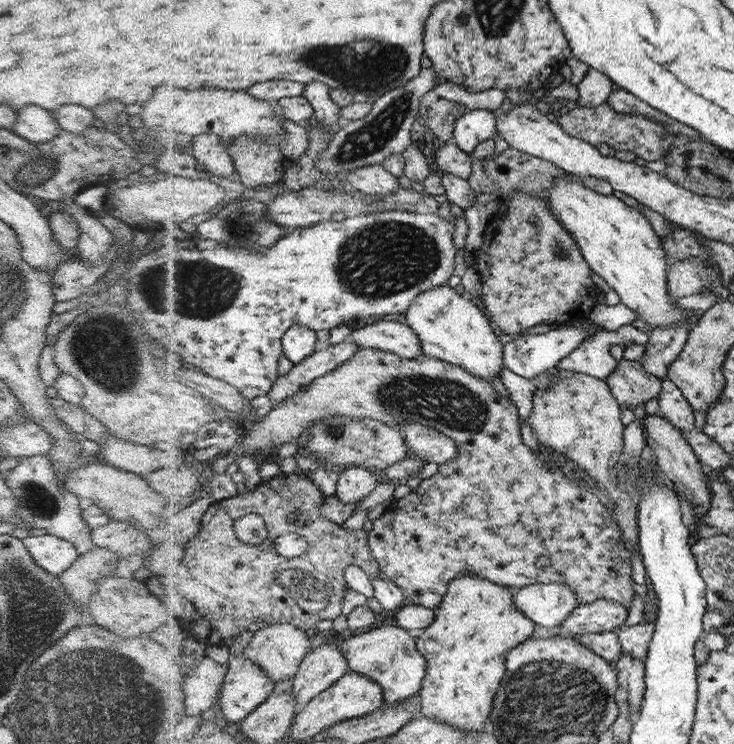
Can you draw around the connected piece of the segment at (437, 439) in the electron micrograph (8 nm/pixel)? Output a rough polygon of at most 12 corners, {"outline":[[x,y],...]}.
{"outline":[[403,422],[413,456],[452,464],[460,446],[430,426]]}

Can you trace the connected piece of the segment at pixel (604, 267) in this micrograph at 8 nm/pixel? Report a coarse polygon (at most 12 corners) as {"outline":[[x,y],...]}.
{"outline":[[558,178],[542,196],[592,270],[652,330],[698,320],[668,295],[636,207]]}

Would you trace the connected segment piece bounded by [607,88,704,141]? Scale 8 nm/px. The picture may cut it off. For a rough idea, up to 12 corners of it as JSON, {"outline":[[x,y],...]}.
{"outline":[[624,89],[607,103],[620,114],[639,114],[689,141],[704,139],[694,127],[652,108]]}

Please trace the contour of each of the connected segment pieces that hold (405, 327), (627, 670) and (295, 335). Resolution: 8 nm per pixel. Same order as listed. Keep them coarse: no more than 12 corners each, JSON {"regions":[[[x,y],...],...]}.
{"regions":[[[378,320],[354,330],[362,349],[409,359],[424,354],[404,320]],[[623,652],[615,666],[635,717],[645,694],[644,661]],[[295,324],[285,334],[285,356],[295,365],[316,352],[315,330]]]}

